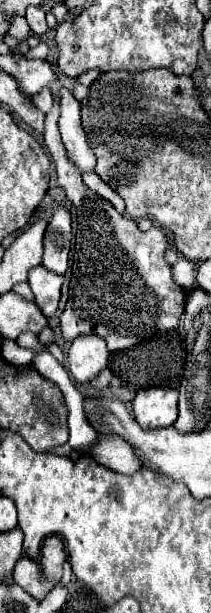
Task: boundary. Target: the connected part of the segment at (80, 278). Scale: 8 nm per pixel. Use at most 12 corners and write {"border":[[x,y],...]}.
{"border":[[59,89],[45,145],[77,209],[67,341],[109,351],[173,331],[185,295],[163,229],[139,231],[65,155]]}

